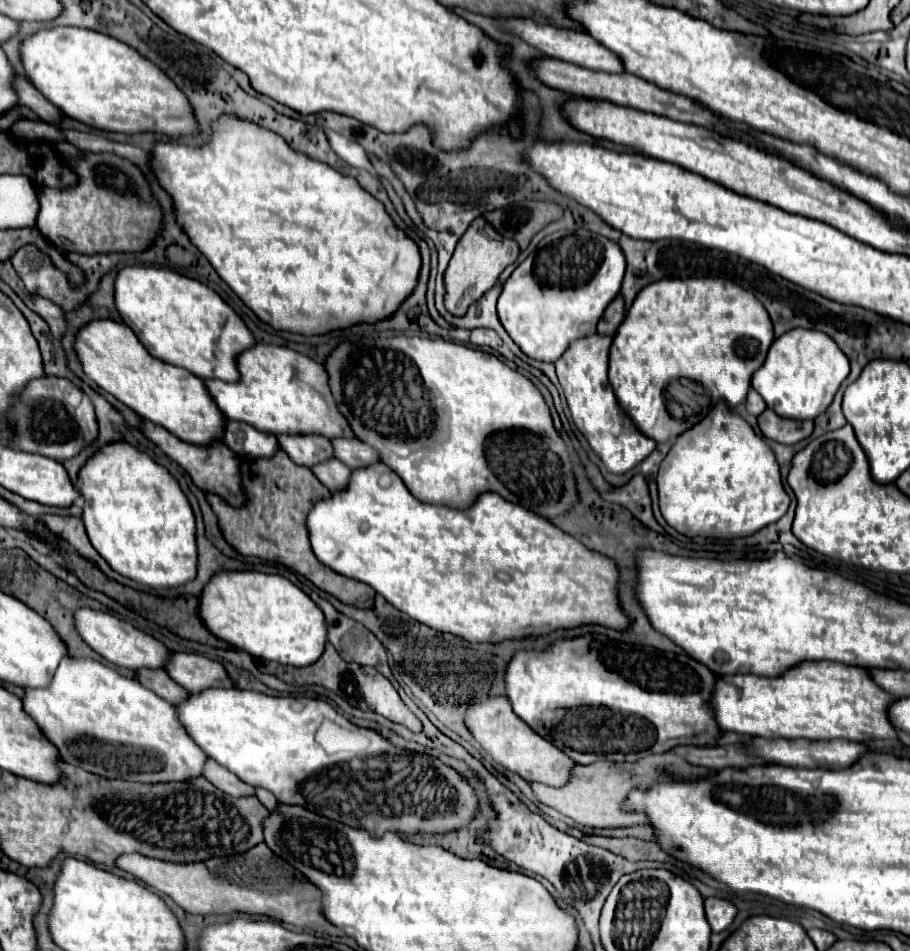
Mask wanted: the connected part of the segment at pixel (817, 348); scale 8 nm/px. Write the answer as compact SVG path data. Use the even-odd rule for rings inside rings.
M793 328L771 344L765 364L755 372L753 388L763 396L767 408L783 418L813 420L831 404L837 388L849 376L849 360L823 332Z

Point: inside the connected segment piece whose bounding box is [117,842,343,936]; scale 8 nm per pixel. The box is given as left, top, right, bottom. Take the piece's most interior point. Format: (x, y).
(263, 883)

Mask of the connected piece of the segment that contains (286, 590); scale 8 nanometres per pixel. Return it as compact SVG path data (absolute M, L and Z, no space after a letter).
M221 570L211 576L199 596L197 614L219 640L289 666L309 666L319 658L327 642L325 618L315 602L293 582L277 574L255 570Z

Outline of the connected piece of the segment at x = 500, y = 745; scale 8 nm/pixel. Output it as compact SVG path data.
M487 698L485 702L471 706L465 722L471 734L475 736L475 740L489 752L489 756L495 762L521 774L527 782L541 782L547 786L565 786L571 780L575 762L567 758L565 752L555 748L555 744L547 742L535 730L531 730L513 712L511 702L507 698Z

